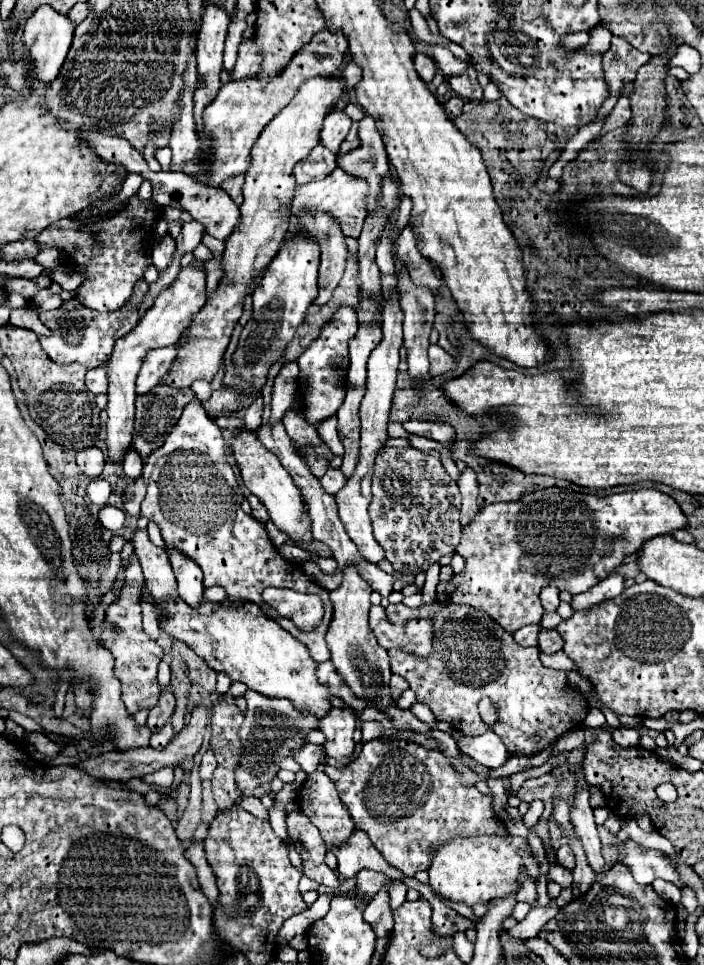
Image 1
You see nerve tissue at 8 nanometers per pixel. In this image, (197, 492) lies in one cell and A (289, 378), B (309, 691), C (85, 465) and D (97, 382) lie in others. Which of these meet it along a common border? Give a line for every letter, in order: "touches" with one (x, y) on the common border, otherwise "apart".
A: apart
B: touches (239, 600)
C: apart
D: apart

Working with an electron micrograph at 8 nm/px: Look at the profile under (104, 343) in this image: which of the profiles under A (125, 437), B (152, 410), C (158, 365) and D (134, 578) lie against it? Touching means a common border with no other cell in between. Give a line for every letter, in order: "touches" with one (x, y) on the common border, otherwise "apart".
A: touches (121, 337)
B: apart
C: apart
D: apart

